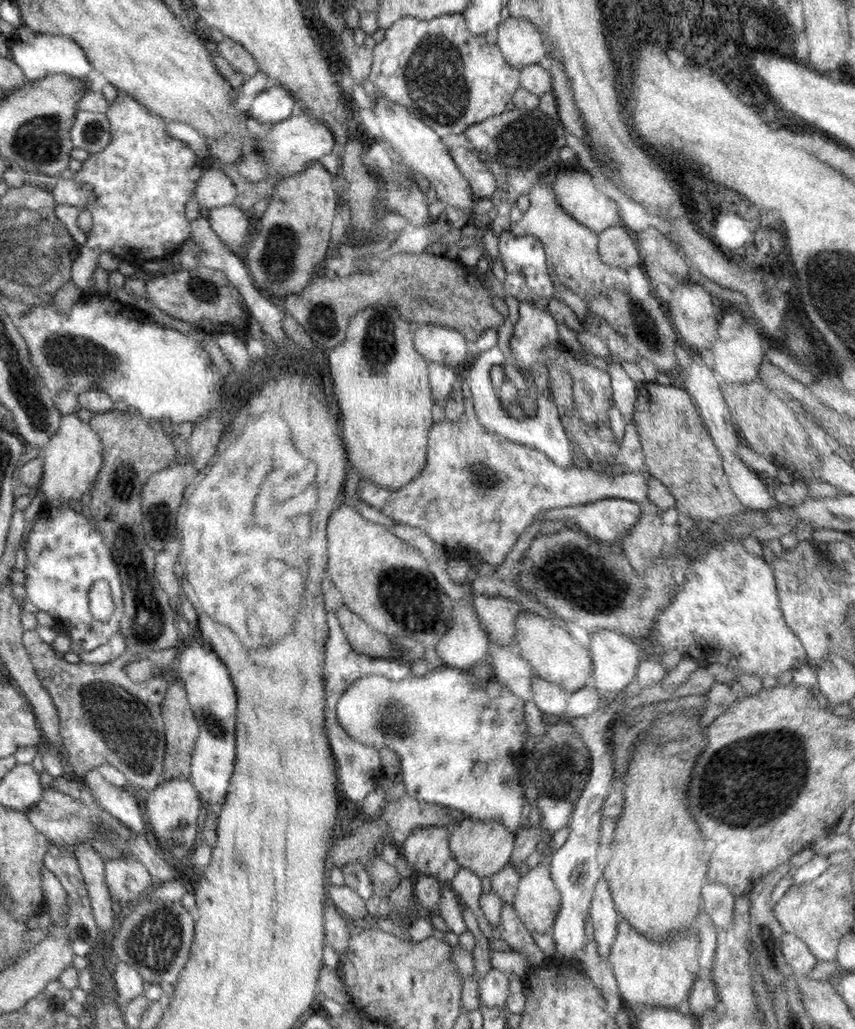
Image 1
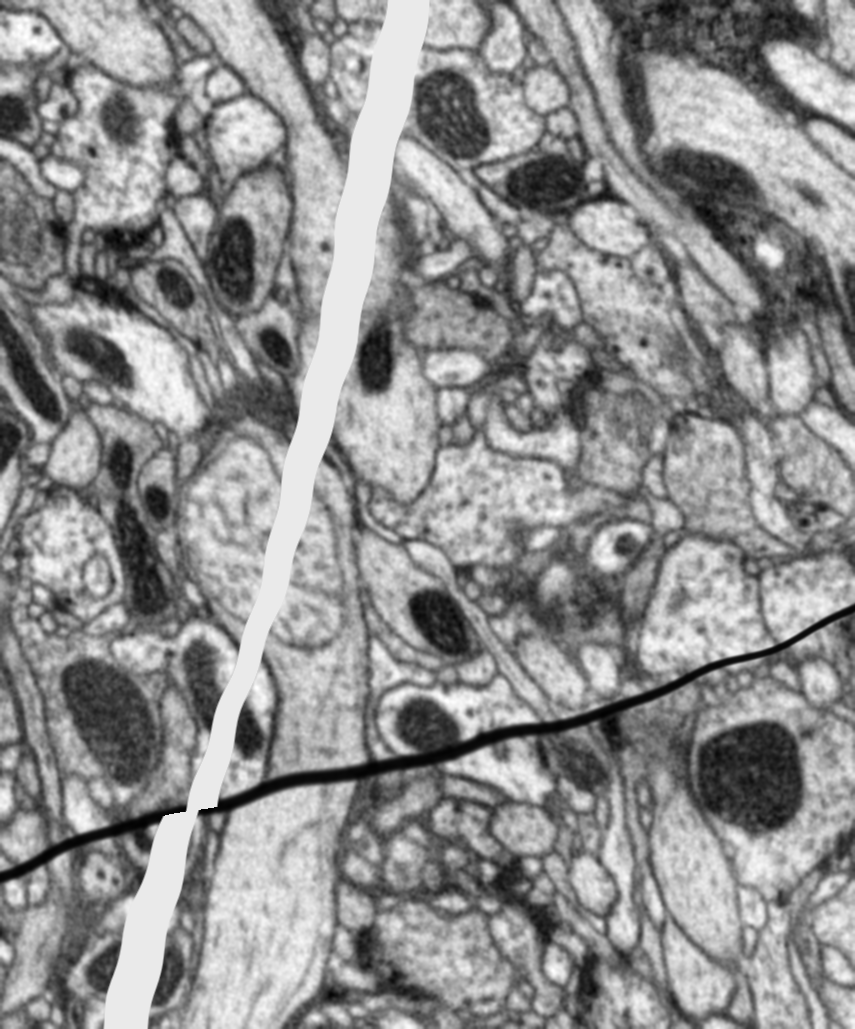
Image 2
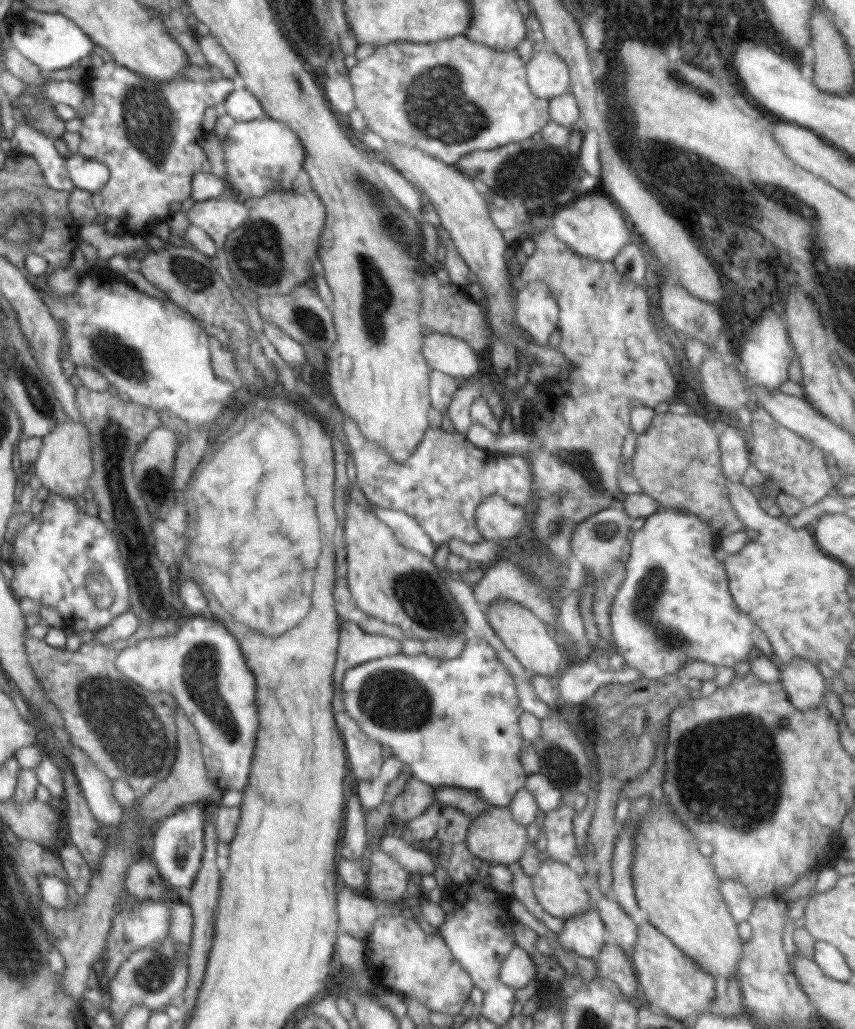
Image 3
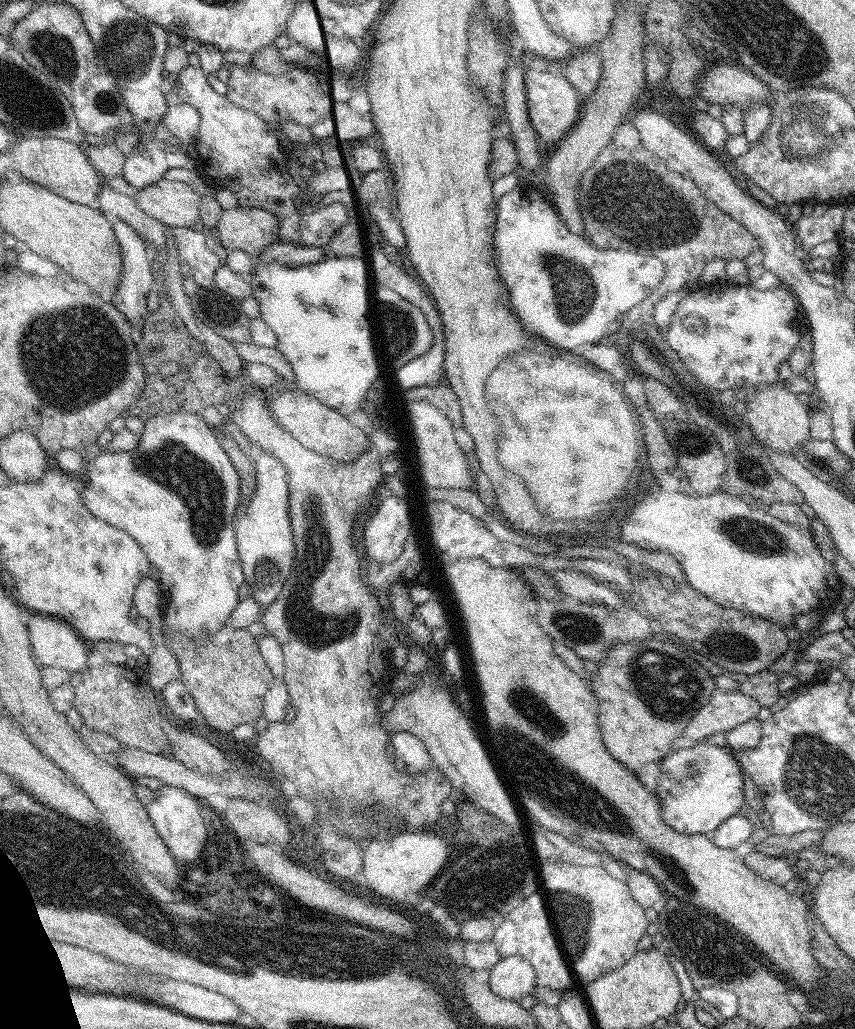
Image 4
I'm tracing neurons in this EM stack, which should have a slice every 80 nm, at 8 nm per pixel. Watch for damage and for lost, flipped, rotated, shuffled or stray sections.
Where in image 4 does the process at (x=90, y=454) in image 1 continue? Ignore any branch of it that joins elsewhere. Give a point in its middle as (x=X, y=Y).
(x=779, y=421)

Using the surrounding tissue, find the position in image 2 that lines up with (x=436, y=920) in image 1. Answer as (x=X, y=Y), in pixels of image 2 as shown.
(x=479, y=890)

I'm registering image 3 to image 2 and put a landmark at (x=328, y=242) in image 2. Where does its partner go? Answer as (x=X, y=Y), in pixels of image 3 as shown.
(x=360, y=236)

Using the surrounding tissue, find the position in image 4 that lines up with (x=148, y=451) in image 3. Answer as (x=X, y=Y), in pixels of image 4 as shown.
(x=703, y=465)

